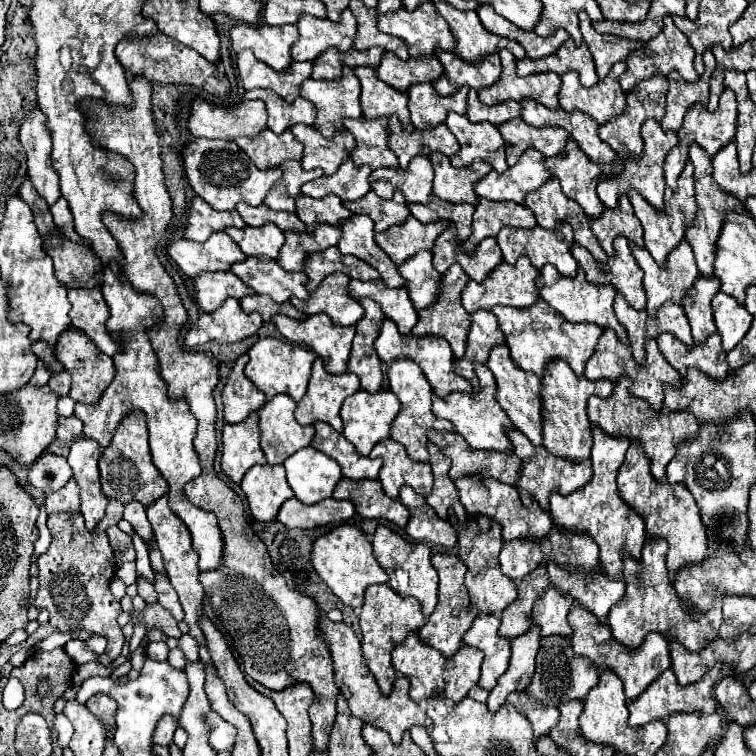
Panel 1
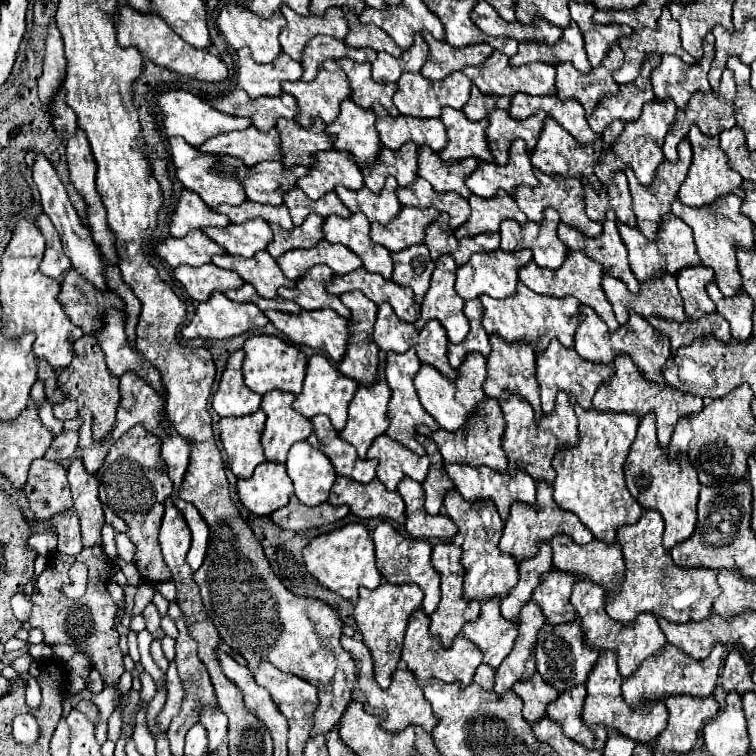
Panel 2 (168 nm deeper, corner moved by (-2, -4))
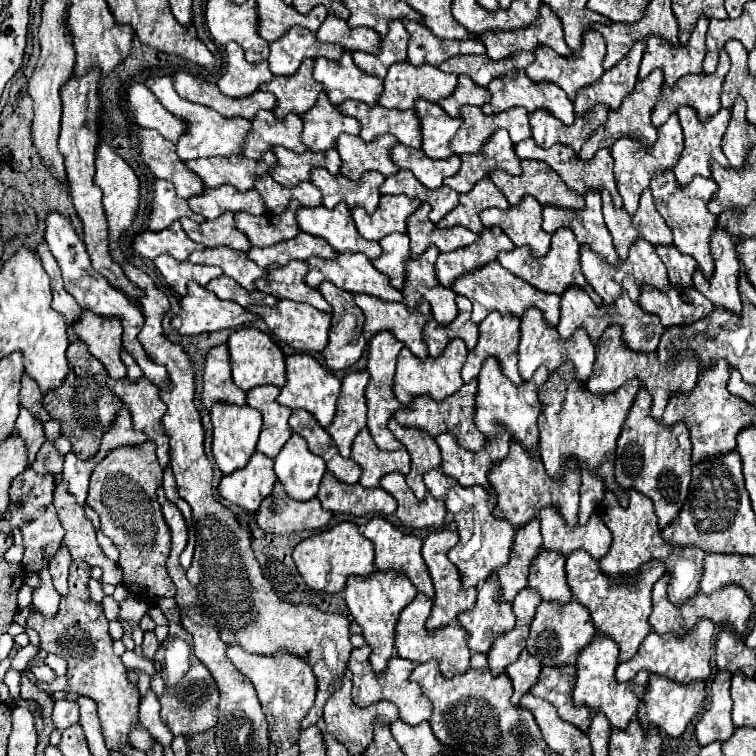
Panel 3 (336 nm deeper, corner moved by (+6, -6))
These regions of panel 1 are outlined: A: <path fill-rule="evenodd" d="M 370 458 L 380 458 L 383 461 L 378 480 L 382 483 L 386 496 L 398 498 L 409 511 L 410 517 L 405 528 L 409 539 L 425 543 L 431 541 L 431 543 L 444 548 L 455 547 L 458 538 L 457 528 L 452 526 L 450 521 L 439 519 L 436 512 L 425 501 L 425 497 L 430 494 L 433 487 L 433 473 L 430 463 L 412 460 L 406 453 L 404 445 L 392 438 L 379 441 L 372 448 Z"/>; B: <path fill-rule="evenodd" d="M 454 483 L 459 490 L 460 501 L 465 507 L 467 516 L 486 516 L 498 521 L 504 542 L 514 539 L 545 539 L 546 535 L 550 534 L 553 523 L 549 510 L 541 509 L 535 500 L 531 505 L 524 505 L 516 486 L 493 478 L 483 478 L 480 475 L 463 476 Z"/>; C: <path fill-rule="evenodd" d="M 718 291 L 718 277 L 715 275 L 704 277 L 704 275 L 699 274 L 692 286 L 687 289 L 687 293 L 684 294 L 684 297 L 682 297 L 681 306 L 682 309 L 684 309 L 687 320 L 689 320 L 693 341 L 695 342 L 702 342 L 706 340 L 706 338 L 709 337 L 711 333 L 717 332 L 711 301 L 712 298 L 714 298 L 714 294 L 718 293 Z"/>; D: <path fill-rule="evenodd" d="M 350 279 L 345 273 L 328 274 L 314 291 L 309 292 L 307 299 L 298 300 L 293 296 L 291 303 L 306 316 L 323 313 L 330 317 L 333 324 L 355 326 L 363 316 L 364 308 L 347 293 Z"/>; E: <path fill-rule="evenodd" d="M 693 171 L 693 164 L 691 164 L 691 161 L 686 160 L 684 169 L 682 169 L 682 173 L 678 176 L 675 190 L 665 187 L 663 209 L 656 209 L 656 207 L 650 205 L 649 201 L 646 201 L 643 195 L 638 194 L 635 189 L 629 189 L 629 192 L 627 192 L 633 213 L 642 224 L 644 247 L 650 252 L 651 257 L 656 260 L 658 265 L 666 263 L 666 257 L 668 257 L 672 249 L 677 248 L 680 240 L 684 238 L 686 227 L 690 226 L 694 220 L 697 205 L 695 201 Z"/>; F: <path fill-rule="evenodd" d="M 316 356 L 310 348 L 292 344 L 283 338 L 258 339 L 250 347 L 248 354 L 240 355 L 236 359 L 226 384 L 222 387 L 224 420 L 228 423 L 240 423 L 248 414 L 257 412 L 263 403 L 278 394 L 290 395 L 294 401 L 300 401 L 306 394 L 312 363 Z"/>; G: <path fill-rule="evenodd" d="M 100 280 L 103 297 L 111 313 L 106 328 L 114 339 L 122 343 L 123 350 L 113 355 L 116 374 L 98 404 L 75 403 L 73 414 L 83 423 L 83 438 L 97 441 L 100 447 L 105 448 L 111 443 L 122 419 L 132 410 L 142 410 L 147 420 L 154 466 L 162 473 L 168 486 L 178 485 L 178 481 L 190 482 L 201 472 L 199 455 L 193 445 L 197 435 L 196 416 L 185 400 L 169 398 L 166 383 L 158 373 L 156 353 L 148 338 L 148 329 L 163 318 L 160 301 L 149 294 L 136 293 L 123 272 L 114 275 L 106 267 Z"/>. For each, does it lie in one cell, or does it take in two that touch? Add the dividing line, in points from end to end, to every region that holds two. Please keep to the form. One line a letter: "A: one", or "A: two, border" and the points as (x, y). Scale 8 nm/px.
A: two, border (397, 497), (399, 490), (404, 485), (409, 485), (424, 498)
B: one
C: one
D: one
E: one
F: two, border (248, 354), (243, 372), (266, 400)
G: one

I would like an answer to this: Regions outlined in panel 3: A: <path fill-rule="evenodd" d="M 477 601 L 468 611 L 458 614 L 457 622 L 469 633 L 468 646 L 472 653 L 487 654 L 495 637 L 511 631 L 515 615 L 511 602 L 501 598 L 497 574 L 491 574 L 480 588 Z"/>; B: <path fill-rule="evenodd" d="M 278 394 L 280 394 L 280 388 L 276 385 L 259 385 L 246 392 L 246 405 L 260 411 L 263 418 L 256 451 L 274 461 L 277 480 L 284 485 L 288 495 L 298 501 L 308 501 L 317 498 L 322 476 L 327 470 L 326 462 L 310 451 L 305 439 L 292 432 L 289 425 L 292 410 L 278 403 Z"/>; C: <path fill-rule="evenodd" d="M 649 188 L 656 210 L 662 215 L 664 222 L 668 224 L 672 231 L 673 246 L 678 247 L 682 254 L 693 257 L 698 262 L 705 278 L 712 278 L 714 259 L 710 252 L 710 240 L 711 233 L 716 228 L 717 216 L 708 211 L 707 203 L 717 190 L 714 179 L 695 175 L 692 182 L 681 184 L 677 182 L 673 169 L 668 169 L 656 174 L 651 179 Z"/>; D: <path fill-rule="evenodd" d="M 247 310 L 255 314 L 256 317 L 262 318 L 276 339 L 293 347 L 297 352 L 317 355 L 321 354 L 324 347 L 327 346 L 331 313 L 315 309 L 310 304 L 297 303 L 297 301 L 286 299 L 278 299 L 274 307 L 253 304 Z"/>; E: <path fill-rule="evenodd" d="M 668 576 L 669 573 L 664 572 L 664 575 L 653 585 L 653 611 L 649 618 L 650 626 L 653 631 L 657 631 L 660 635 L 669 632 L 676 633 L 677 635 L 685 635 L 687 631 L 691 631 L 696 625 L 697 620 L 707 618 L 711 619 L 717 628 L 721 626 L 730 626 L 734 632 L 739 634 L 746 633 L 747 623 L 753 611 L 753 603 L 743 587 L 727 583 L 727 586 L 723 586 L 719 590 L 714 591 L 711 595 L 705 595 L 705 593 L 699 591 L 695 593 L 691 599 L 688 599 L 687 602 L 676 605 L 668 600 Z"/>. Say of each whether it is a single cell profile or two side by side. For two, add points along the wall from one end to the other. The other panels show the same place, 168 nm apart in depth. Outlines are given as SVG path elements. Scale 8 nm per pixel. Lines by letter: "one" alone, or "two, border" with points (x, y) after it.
A: one
B: two, border (293, 433), (273, 457), (273, 460)
C: one
D: one
E: one

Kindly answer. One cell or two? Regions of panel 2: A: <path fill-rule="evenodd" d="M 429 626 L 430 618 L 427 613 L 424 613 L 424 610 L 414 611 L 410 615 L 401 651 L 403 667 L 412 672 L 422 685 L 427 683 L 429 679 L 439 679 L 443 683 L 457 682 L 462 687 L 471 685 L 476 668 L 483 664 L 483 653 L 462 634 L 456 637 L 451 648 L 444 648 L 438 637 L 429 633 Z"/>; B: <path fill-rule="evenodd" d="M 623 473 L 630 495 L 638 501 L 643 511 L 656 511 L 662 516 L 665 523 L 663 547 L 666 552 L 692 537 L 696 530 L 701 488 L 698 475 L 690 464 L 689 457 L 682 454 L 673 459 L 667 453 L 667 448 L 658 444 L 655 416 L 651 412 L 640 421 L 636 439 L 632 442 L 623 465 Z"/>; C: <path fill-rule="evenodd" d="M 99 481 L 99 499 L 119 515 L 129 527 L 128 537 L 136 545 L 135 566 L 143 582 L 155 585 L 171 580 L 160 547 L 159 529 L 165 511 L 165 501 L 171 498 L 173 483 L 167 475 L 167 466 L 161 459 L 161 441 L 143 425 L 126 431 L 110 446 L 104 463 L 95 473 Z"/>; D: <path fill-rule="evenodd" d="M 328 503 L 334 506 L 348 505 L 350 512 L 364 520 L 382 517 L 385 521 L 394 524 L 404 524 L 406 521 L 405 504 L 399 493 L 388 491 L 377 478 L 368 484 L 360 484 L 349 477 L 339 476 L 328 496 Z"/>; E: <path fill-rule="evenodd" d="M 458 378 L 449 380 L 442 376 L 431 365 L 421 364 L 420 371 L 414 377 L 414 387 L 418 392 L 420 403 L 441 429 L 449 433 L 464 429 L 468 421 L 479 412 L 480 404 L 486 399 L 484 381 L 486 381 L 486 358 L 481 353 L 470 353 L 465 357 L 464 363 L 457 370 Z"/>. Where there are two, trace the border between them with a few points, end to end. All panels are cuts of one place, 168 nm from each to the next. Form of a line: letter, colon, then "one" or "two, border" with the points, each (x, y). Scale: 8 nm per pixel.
A: one
B: one
C: one
D: one
E: one

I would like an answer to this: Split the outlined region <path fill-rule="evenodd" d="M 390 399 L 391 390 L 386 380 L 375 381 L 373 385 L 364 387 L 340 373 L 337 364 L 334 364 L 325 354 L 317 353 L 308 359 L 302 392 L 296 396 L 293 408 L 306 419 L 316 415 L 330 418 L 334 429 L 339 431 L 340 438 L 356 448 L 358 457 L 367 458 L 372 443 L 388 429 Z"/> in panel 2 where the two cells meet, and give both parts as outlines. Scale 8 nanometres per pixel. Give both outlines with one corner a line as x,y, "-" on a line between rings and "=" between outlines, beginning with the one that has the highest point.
314,354
308,359
302,392
296,396
293,408
306,419
311,419
316,417
316,415
327,416
330,418
334,429
342,431
347,422
348,407
355,397
358,386
359,384
354,379
349,379
349,377
340,373
337,364
334,364
325,354
=
386,380
375,381
369,387
358,386
348,407
346,425
339,431
340,438
356,448
358,457
367,458
375,439
386,433
390,399
391,390

